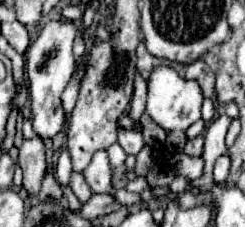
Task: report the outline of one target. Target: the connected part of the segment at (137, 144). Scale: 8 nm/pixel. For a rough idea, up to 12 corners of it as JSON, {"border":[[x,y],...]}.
{"border":[[119,132],[119,144],[127,154],[145,146],[141,132]]}

